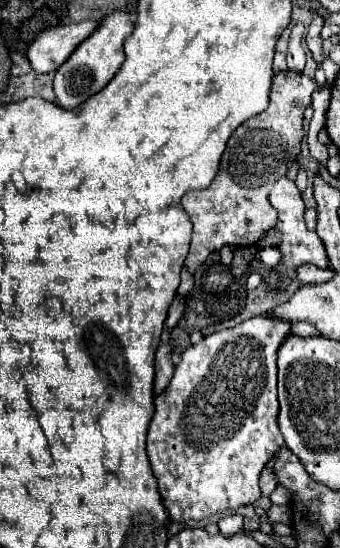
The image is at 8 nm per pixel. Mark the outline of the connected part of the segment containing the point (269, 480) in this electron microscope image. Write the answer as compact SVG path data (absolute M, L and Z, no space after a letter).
M264 469L262 471L262 475L260 475L260 491L264 493L264 495L270 495L274 489L276 489L276 477L274 477L274 471L272 469Z

